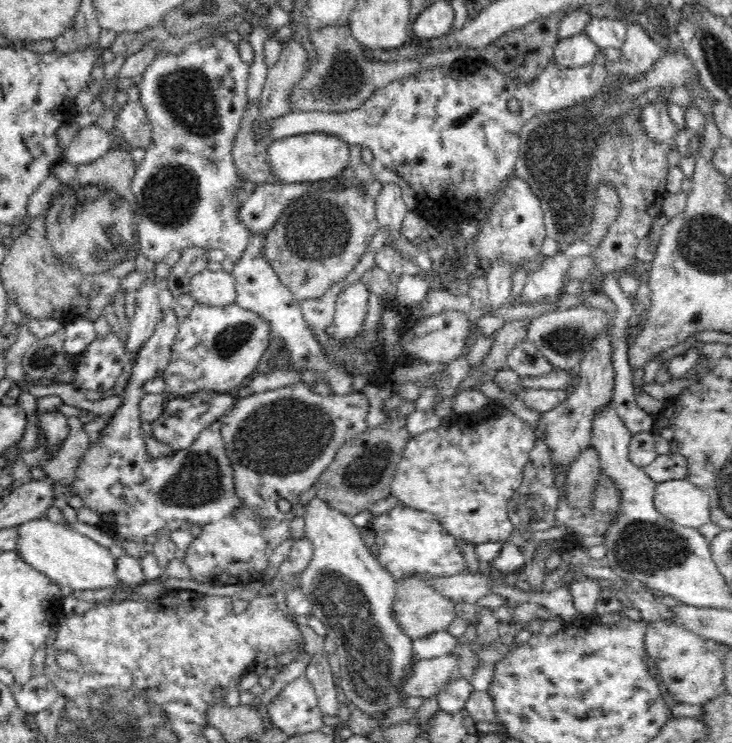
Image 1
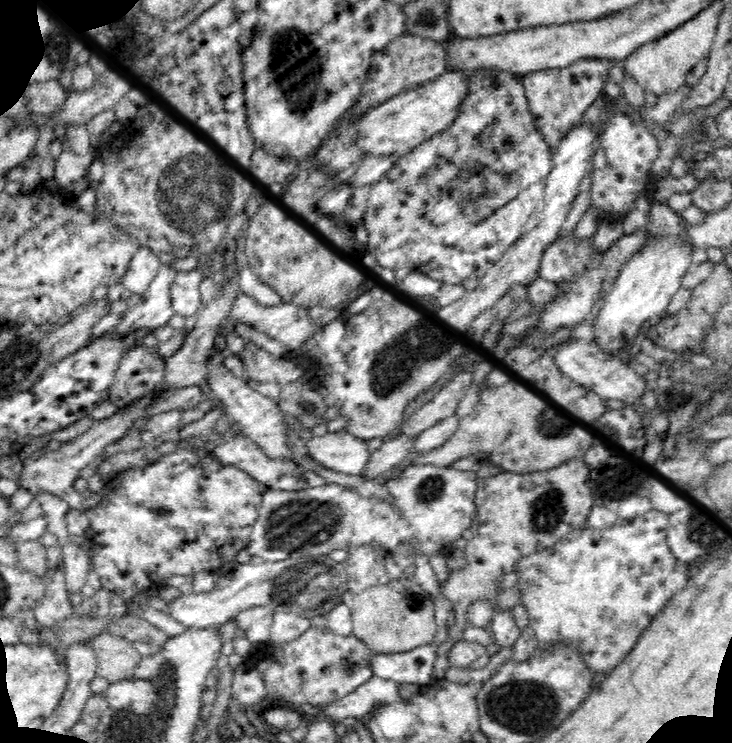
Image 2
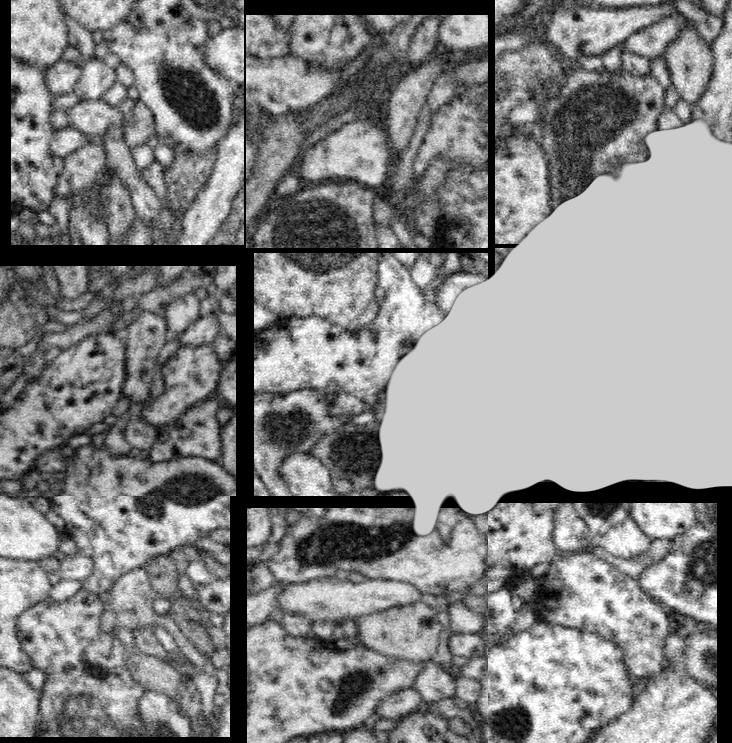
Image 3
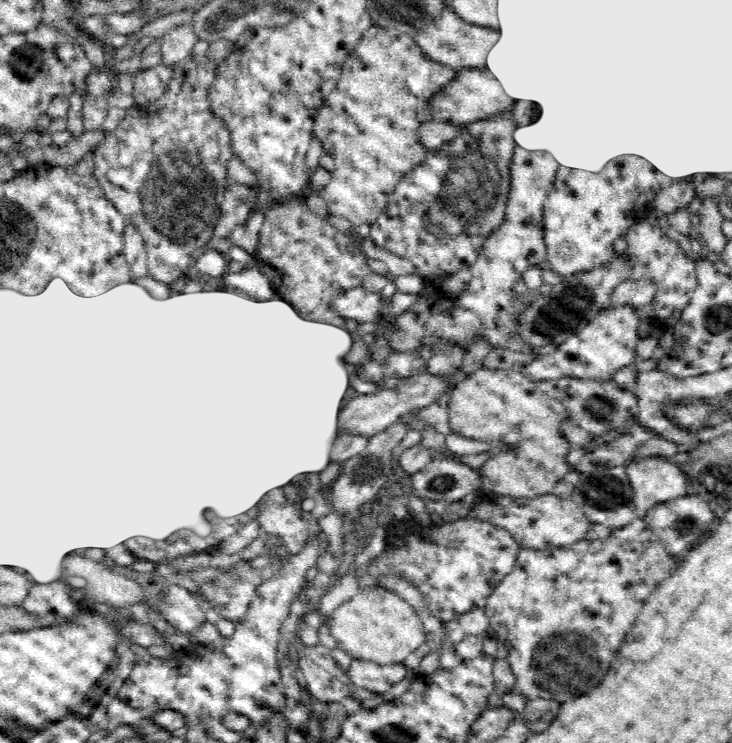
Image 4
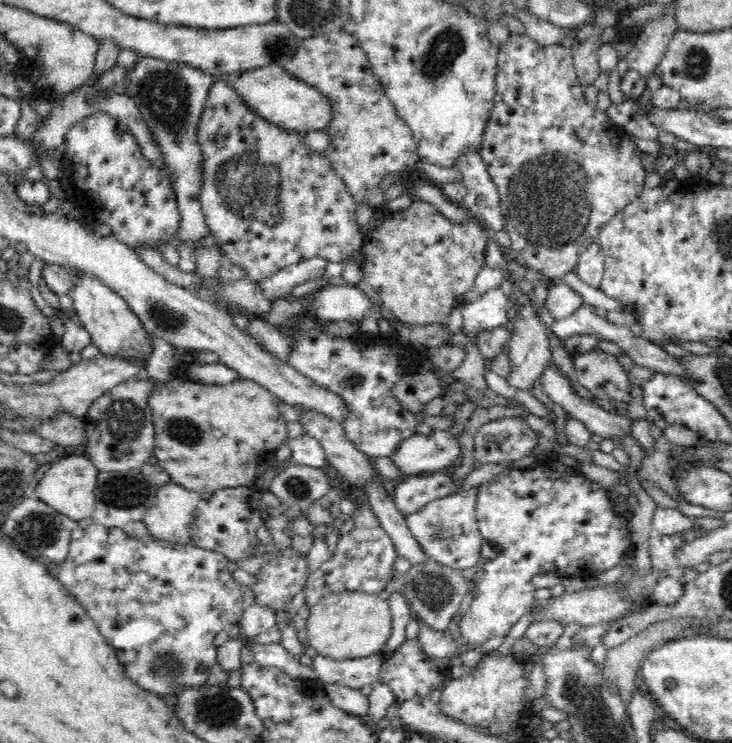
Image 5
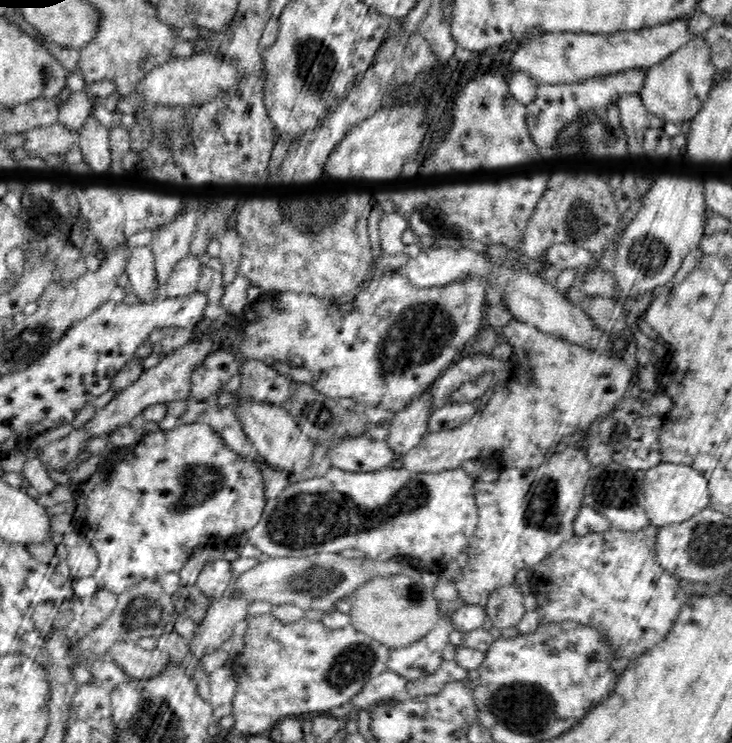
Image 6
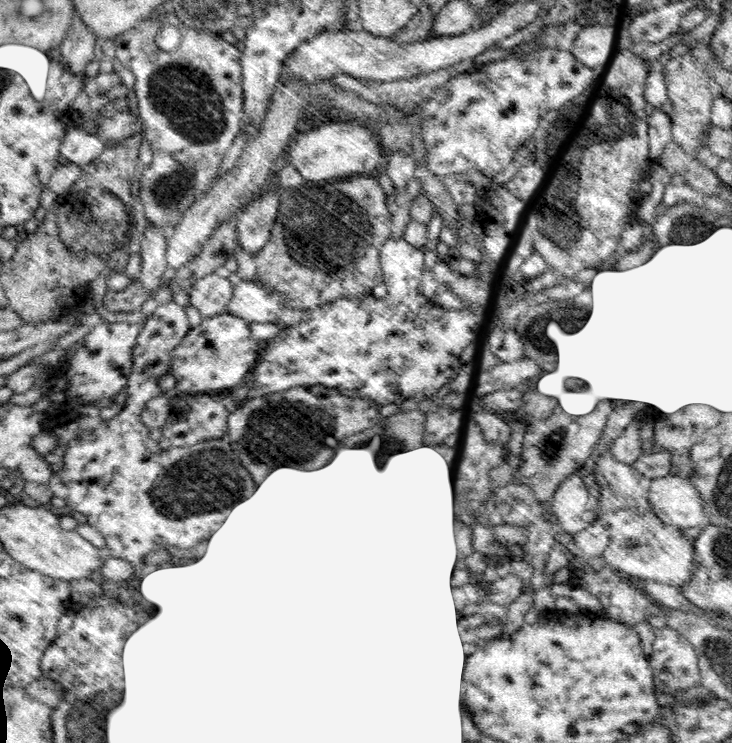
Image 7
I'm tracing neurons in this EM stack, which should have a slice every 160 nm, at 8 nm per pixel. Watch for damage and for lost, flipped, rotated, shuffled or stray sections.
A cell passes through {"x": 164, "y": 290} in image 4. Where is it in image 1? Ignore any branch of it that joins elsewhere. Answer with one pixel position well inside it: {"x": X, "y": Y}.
{"x": 217, "y": 288}

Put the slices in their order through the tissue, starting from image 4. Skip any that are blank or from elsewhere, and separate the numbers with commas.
4, 5, 2, 6, 3, 7, 1

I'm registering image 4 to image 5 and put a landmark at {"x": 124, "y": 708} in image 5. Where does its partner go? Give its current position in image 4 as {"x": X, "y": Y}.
{"x": 607, "y": 708}

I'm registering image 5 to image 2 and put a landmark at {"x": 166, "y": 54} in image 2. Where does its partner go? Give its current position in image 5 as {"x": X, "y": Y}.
{"x": 553, "y": 39}

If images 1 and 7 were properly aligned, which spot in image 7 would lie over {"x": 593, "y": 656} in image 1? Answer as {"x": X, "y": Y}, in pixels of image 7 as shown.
{"x": 581, "y": 653}

